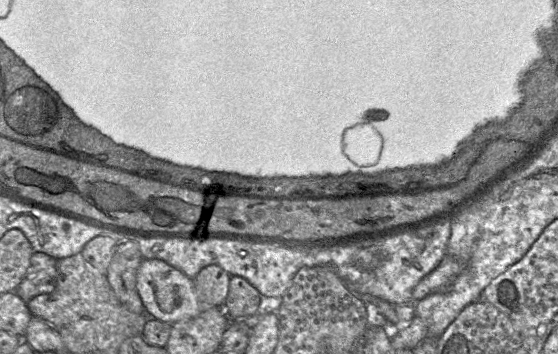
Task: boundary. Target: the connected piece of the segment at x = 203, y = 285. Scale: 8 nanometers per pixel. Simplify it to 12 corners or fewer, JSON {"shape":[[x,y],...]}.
{"shape":[[217,265],[195,276],[203,308],[223,308],[231,277]]}

